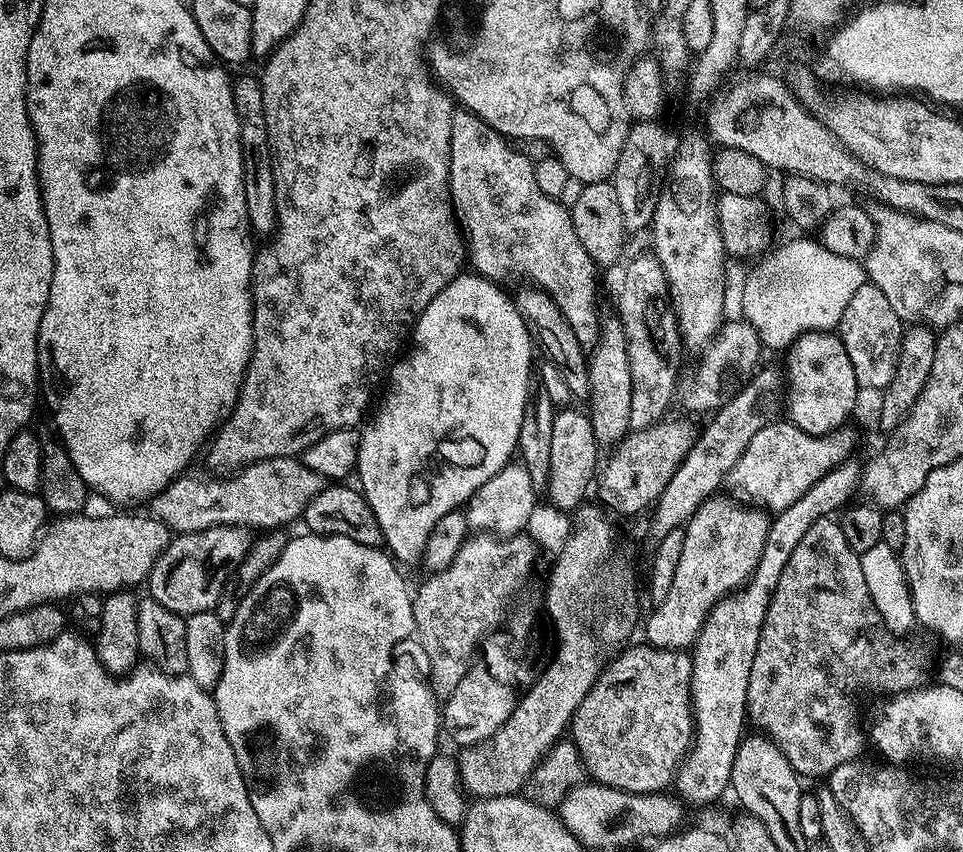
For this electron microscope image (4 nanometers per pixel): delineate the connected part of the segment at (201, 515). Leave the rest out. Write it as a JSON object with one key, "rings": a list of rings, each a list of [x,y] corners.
{"rings":[[[279,456],[259,460],[227,478],[196,481],[181,475],[152,497],[151,515],[172,530],[213,528],[219,524],[239,524],[252,530],[280,530],[291,520],[299,521],[306,506],[326,486],[324,477],[305,466],[303,459]]]}

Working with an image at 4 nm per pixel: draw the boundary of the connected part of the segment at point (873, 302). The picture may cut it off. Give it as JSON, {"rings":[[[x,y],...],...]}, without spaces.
{"rings":[[[870,282],[864,283],[854,293],[854,298],[842,313],[838,335],[850,354],[854,366],[854,378],[861,389],[888,387],[890,378],[896,373],[896,355],[900,353],[900,340],[904,336],[905,325],[894,314],[894,306],[886,299],[886,294]]]}

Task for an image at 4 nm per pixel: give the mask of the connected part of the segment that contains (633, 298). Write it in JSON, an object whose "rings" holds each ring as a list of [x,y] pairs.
{"rings":[[[648,250],[641,256],[636,256],[628,265],[625,263],[624,277],[620,280],[620,297],[616,300],[616,308],[620,325],[626,334],[626,350],[630,358],[630,429],[639,430],[648,428],[652,424],[659,424],[665,419],[668,406],[673,404],[674,395],[678,390],[678,377],[680,372],[680,327],[676,325],[676,317],[670,307],[668,295],[668,279],[658,258]]]}

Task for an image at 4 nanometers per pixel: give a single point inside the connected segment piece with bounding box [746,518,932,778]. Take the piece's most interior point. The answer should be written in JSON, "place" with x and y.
{"place":[822,641]}

